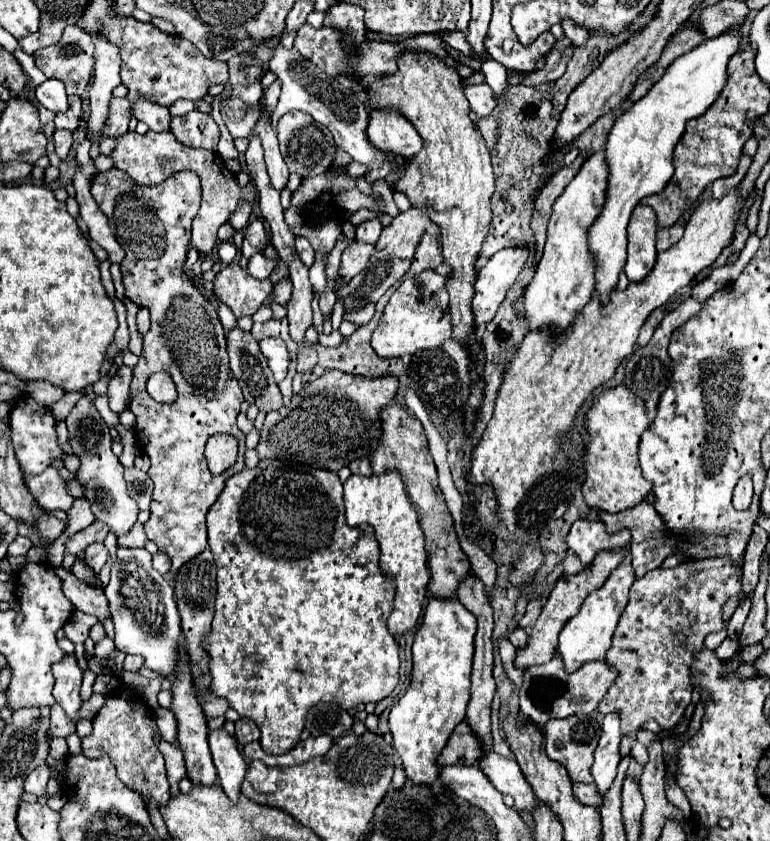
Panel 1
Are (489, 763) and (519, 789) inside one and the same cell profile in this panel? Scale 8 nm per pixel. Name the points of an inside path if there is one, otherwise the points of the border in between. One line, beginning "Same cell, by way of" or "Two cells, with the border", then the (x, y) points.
Same cell, by way of (506, 773)

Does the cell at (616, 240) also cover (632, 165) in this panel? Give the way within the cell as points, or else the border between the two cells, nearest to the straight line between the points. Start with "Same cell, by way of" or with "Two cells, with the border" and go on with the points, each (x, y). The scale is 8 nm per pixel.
Same cell, by way of (619, 239), (613, 225)

